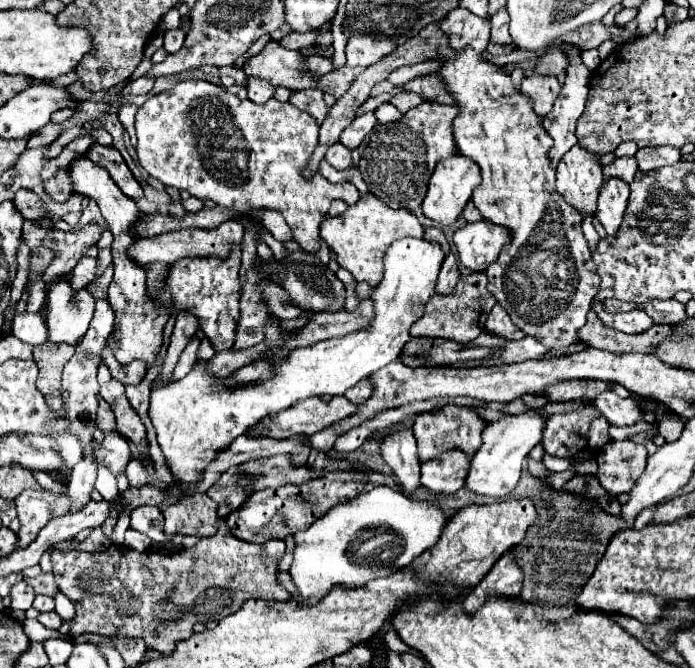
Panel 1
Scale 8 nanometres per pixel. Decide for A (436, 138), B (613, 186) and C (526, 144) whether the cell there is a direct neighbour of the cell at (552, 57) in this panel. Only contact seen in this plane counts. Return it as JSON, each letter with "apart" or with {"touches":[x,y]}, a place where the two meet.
{"A":"apart","B":"apart","C":"apart"}

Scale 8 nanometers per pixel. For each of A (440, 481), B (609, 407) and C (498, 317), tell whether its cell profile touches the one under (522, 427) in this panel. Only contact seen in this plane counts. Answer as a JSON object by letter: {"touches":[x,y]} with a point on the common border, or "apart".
{"A":{"touches":[468,471]},"B":"apart","C":"apart"}

